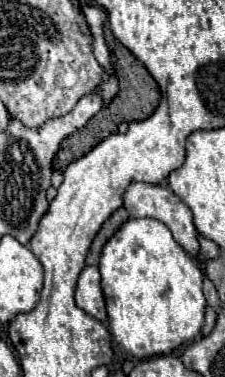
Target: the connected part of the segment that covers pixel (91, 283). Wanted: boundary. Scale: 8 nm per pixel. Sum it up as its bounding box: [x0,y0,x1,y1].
[75,265,107,321]

